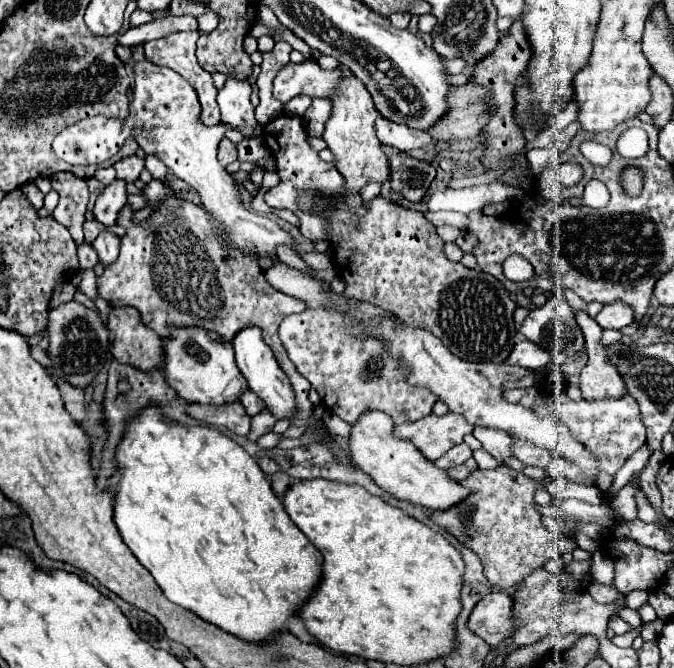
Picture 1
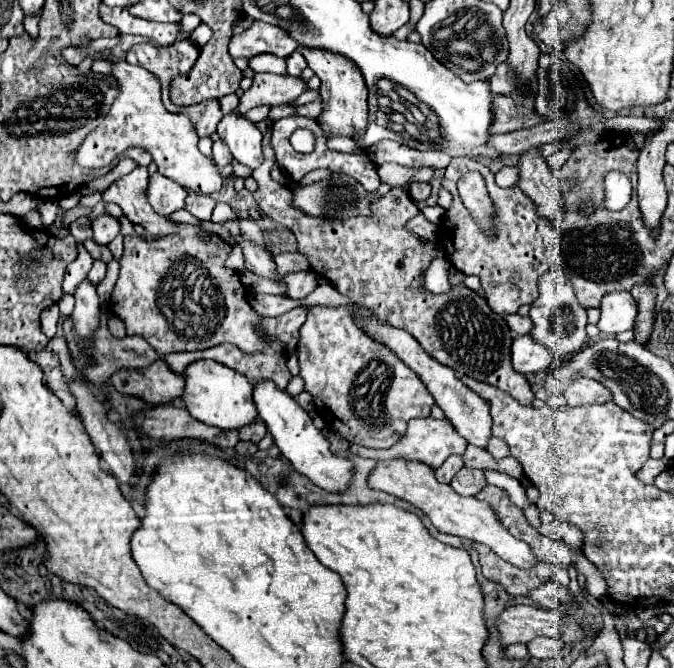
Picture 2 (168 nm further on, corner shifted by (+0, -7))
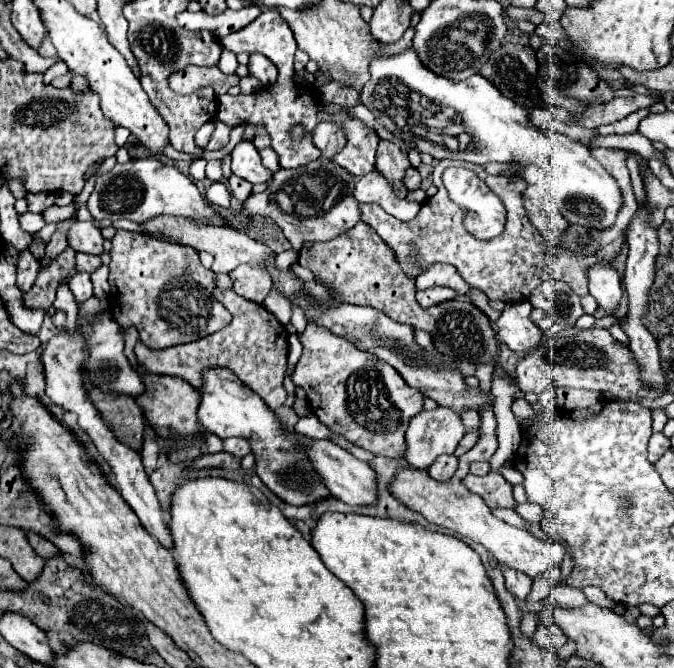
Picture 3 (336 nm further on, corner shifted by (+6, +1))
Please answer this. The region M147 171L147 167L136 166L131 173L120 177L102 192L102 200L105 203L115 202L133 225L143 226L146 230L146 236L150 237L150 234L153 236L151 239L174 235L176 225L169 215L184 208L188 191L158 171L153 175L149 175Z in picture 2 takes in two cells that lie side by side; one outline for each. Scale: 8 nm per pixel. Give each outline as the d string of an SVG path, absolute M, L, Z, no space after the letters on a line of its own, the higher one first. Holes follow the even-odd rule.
M136 166L131 173L120 177L102 192L102 200L105 203L115 202L133 225L143 226L146 236L150 237L150 234L153 236L151 239L174 235L176 233L174 221L156 214L148 203L147 189L150 175L147 171L147 167Z
M158 171L150 175L147 199L156 214L169 217L172 212L184 208L187 193L187 189Z

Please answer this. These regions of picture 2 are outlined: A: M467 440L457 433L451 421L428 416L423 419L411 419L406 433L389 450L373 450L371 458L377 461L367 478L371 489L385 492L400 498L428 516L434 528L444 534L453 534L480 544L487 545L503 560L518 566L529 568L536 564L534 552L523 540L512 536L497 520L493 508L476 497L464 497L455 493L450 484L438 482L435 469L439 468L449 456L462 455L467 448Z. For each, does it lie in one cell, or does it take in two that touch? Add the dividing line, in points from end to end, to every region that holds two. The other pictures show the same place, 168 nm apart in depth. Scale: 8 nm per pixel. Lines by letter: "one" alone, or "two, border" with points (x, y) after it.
A: two, border (377, 461), (397, 456), (411, 460), (417, 459), (434, 469)

